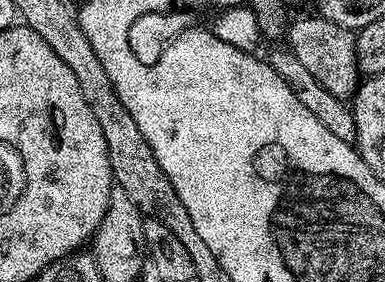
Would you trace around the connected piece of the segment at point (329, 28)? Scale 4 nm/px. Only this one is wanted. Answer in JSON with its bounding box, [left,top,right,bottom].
[286,16,362,100]

